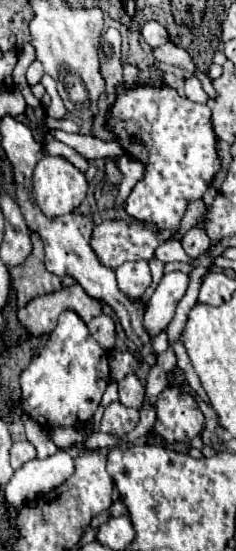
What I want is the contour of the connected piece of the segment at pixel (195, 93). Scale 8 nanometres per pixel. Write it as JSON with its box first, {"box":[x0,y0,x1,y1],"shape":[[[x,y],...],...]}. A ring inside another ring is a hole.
{"box":[184,75,208,103],"shape":[[[194,75],[184,79],[184,93],[190,101],[196,101],[196,103],[206,103],[208,101],[208,95],[204,93],[204,89],[200,85],[200,79],[196,79]]]}

